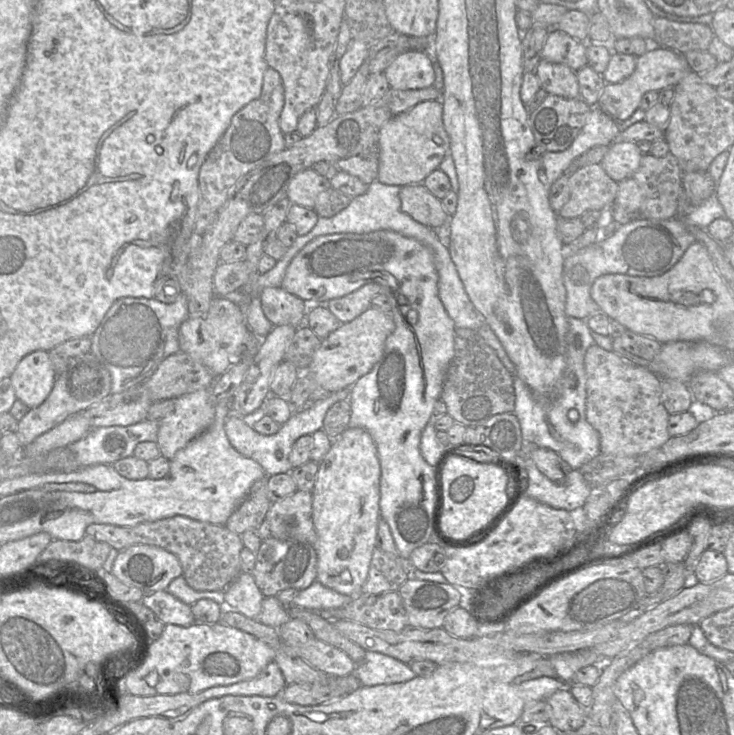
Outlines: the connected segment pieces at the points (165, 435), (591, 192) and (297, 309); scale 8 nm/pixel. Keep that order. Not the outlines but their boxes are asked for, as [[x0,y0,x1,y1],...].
[[157,388,215,460],[560,163,618,218],[259,287,307,328]]

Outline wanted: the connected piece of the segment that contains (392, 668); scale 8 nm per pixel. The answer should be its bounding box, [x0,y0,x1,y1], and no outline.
[354,651,416,686]

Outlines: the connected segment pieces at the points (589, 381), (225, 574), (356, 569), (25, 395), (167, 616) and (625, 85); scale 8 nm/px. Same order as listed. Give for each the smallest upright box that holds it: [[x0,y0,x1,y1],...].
[[584,344,669,456],[85,516,244,591],[312,427,380,597],[10,350,56,408],[141,590,195,627],[595,45,689,122]]

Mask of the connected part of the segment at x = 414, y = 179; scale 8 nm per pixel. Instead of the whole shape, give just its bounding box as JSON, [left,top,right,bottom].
[377,100,450,185]

